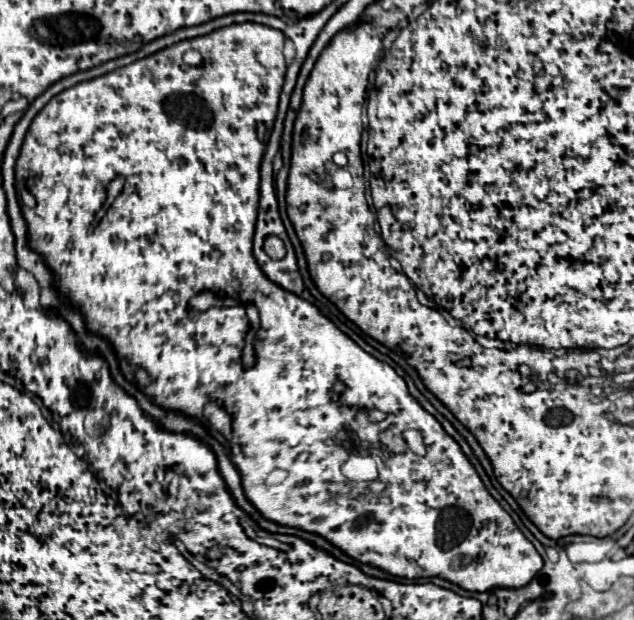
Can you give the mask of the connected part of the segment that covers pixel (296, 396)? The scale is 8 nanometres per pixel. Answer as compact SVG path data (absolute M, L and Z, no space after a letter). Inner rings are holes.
M242 22L238 24L238 46L236 46L236 24L218 28L206 36L198 36L192 40L184 40L178 44L172 44L164 50L158 50L156 54L136 60L124 68L118 68L114 72L108 72L104 76L92 78L88 82L80 82L64 92L60 92L56 98L52 98L42 110L40 114L34 118L24 146L20 150L20 158L16 162L16 180L26 180L28 190L34 194L36 198L36 206L34 208L22 208L24 218L28 222L28 234L30 234L30 246L44 256L44 262L52 268L52 272L56 274L56 286L60 288L60 292L64 292L74 306L78 306L86 318L86 326L88 330L104 336L108 342L112 342L112 346L116 348L116 354L124 360L130 362L132 368L140 368L146 370L150 376L150 384L144 388L144 392L148 396L154 398L156 404L164 406L166 410L180 410L188 416L196 416L200 418L202 408L208 400L216 400L218 404L222 404L222 408L232 416L232 428L234 428L234 442L242 448L236 456L232 456L232 462L236 464L236 468L240 470L242 476L242 486L244 486L244 494L246 498L260 510L260 514L272 522L278 522L282 526L292 526L292 528L302 528L306 532L314 532L324 536L326 540L330 540L334 546L342 548L348 556L352 556L358 562L364 564L372 564L384 572L390 572L394 576L400 578L430 578L430 576L438 576L444 580L450 580L454 584L458 584L464 590L470 592L486 592L492 588L520 588L526 586L536 572L542 568L542 558L536 552L536 548L532 546L532 542L518 530L518 526L514 524L514 520L506 512L501 505L490 496L490 492L484 488L478 472L474 470L474 466L468 462L468 458L462 454L460 446L444 432L444 428L432 414L428 414L408 392L406 382L394 372L394 368L390 368L388 364L376 360L374 356L370 356L368 352L364 352L352 338L348 338L344 332L340 332L326 316L322 316L318 312L318 308L306 300L302 300L300 296L286 292L284 288L276 286L272 280L266 278L266 274L260 270L260 266L254 260L252 254L252 236L254 236L254 222L256 222L256 212L259 206L259 186L260 186L260 166L262 162L262 154L264 154L264 140L268 130L272 130L274 126L274 118L276 118L276 110L278 110L278 96L284 84L284 74L286 74L286 62L282 56L282 48L284 48L284 34L280 34L280 30L272 30L270 26L264 24L256 24L256 22ZM186 50L198 50L204 58L202 68L190 68L182 62L182 54ZM116 176L124 176L124 188L120 192L120 196L114 200L114 204L106 210L106 214L100 218L100 222L92 224L96 218L96 212L102 208L104 200L106 200L106 184L110 180L114 180ZM200 290L220 290L222 294L230 294L230 296L238 296L244 302L254 302L258 306L260 312L260 330L256 332L256 362L250 370L244 370L242 366L242 346L244 346L244 336L250 328L250 322L246 318L246 310L242 306L234 306L234 308L218 308L212 312L212 308L208 308L210 312L196 312L188 308L188 300L198 294ZM336 380L342 380L346 384L346 392L342 396L336 396L332 392L332 386ZM368 408L378 408L384 414L396 414L396 440L398 440L398 433L407 428L414 428L422 434L423 442L426 444L426 456L416 456L412 450L408 450L404 446L404 453L392 454L386 452L386 456L382 460L388 460L390 464L382 462L380 468L380 480L388 482L386 492L382 492L382 498L388 498L388 502L378 502L378 496L372 496L368 490L364 490L364 498L360 496L360 492L352 490L348 494L332 494L328 490L330 484L334 482L348 482L340 470L342 460L336 462L328 462L324 458L324 440L334 438L338 434L340 428L348 428L350 422L358 416L364 414ZM272 470L286 470L288 476L284 482L268 486L266 478Z

